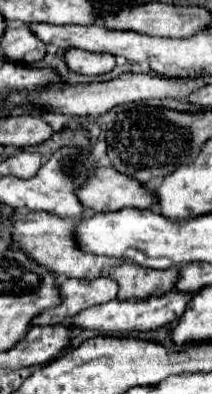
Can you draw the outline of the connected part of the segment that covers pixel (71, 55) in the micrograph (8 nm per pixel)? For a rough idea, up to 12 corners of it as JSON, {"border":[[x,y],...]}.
{"border":[[79,48],[65,52],[71,72],[85,76],[107,74],[115,56]]}

